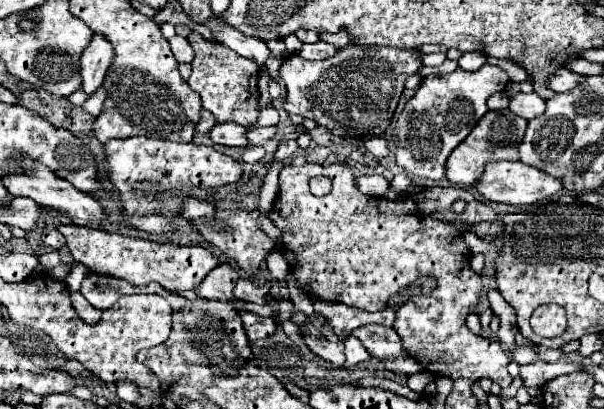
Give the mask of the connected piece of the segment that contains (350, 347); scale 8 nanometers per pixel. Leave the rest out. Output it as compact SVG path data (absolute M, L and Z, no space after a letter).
M352 334L346 336L344 346L346 346L346 364L344 364L346 368L350 368L350 366L354 366L358 362L364 362L364 360L370 360L370 354L366 352L366 348L362 348L360 340L354 338Z

